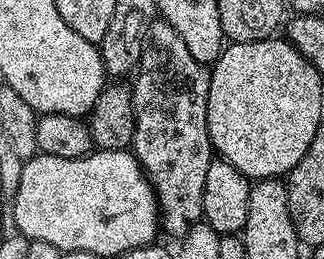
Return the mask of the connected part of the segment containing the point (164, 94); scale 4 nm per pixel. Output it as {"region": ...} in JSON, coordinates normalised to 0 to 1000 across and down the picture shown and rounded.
{"region":[[[497,66],[460,112],[454,162],[404,336],[417,425],[404,568],[478,737],[500,888],[562,915],[627,846],[633,664],[657,610],[639,479],[651,278],[642,247],[583,205],[546,112]]]}

